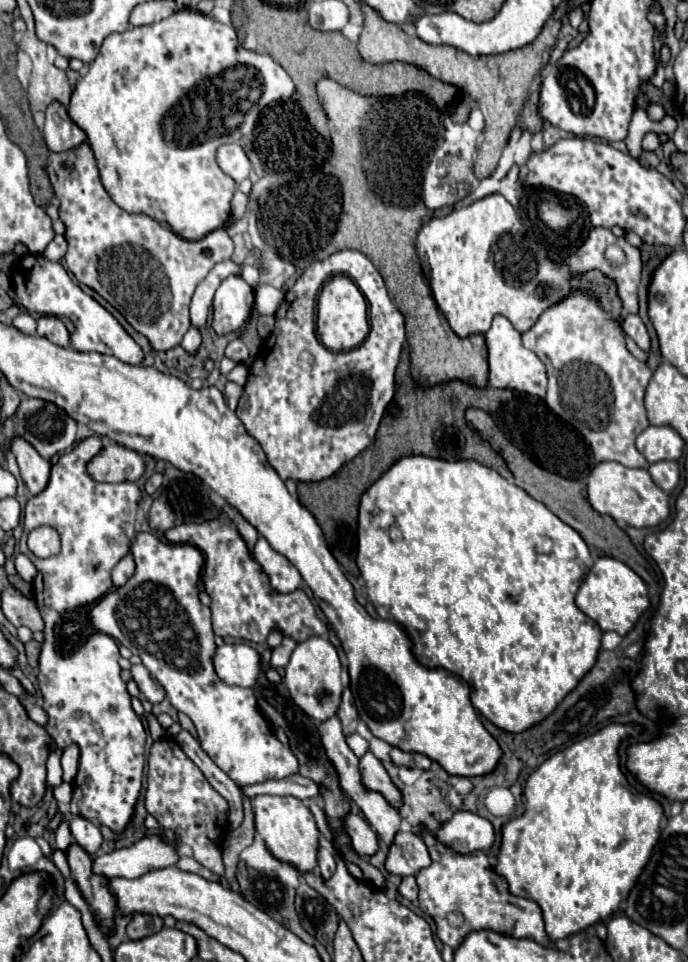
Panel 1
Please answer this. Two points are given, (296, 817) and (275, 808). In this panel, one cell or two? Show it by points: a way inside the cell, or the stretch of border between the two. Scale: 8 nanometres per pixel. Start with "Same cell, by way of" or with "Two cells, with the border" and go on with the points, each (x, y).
Same cell, by way of (285, 815)

